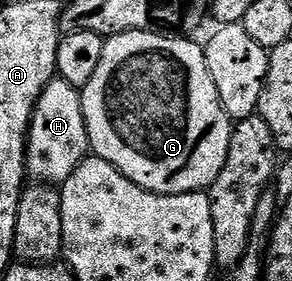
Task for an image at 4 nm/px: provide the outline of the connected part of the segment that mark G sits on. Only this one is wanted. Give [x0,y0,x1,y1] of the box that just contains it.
[80,31,234,196]

